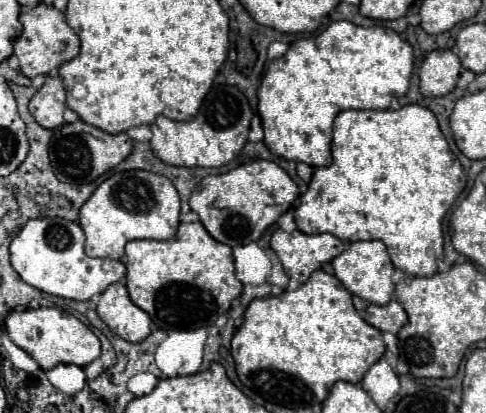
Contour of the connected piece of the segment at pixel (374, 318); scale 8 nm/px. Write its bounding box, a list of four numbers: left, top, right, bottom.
[365,300,407,334]

